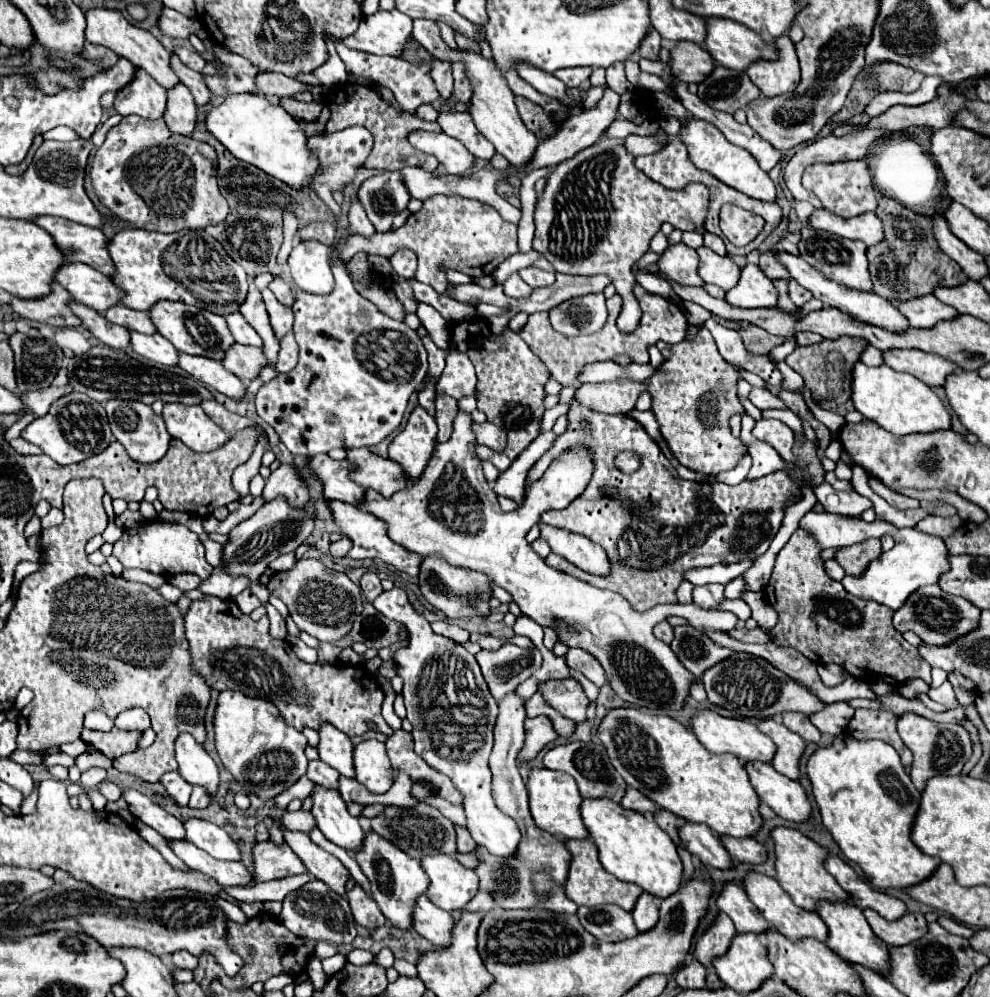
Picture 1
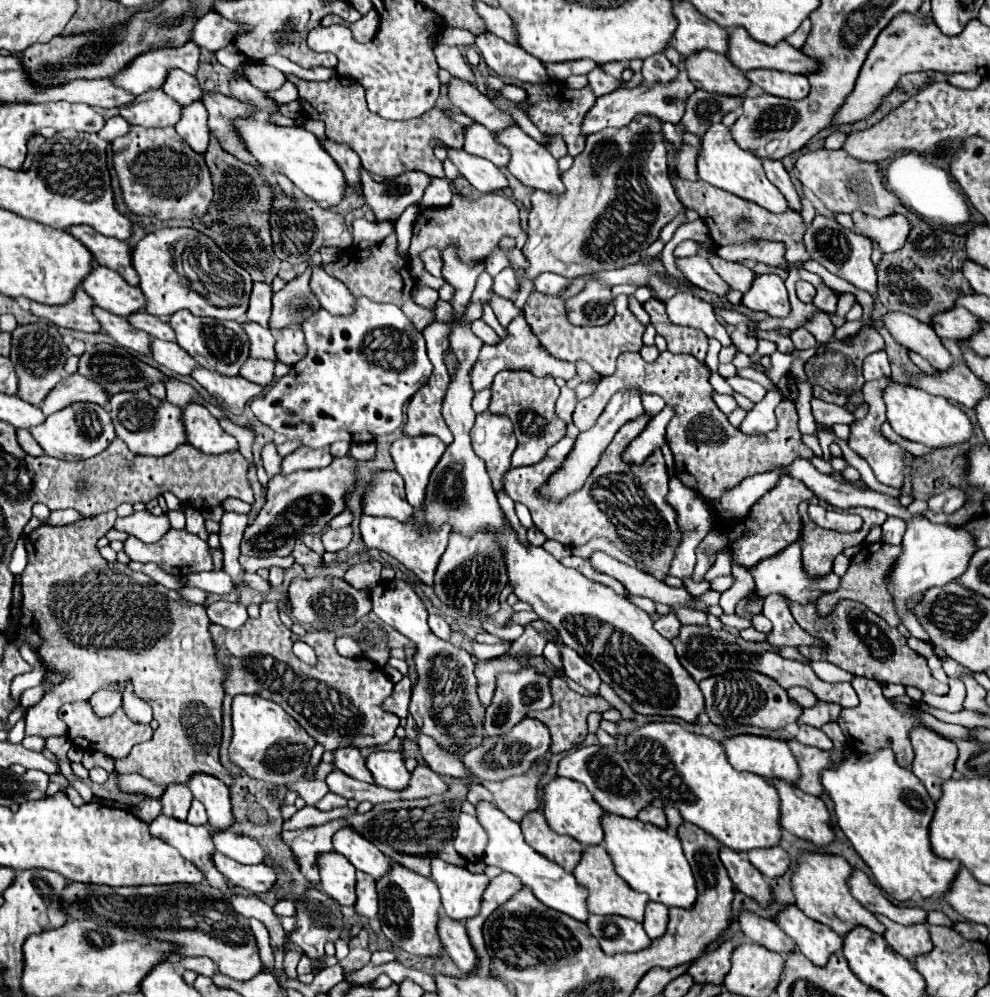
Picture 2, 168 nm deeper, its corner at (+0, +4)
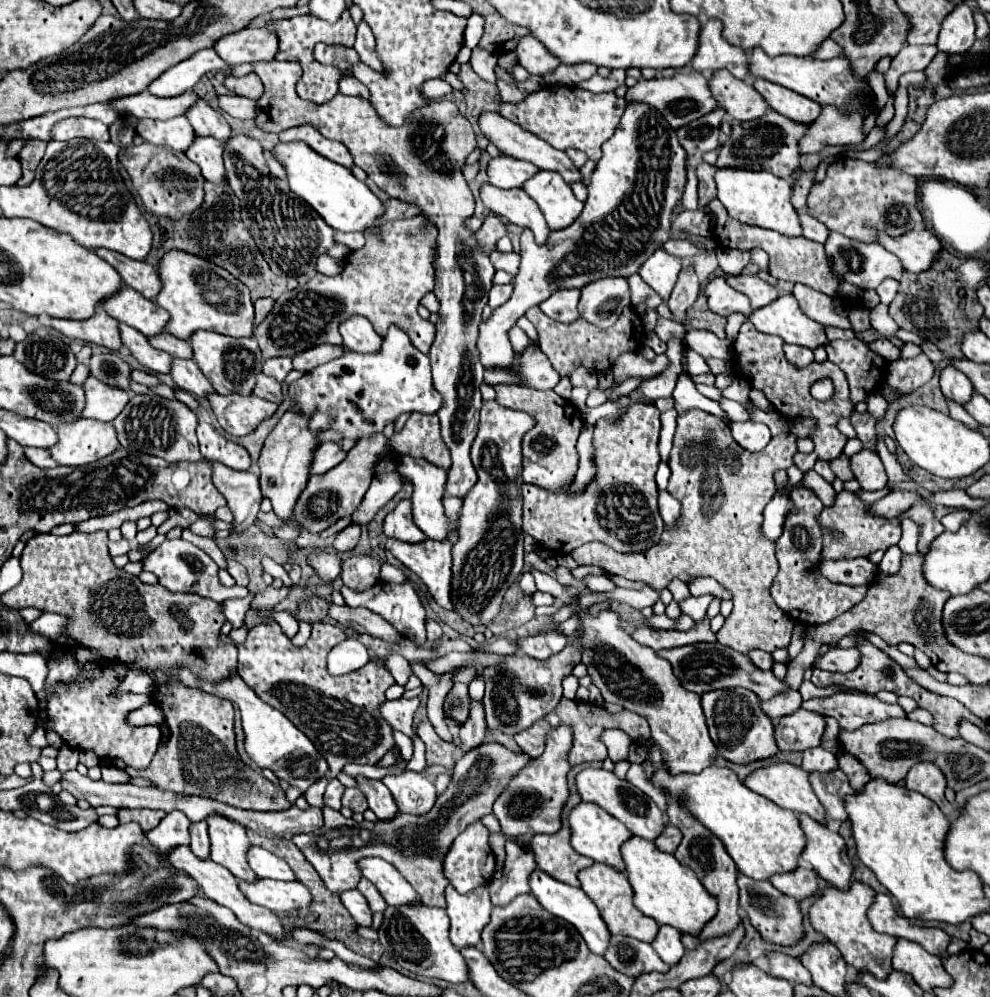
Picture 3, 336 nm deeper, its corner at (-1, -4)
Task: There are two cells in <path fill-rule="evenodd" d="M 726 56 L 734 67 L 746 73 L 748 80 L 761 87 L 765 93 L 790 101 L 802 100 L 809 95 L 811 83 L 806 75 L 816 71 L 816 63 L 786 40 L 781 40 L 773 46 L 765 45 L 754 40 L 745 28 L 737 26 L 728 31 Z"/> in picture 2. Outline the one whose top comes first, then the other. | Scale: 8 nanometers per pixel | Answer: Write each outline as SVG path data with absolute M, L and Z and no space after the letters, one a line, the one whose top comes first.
M742 26L728 31L726 56L734 67L744 73L754 69L770 69L809 75L816 71L815 61L786 40L773 46L765 45L754 40Z
M770 69L748 70L747 78L765 93L781 100L802 100L809 95L811 83L804 74L791 74Z

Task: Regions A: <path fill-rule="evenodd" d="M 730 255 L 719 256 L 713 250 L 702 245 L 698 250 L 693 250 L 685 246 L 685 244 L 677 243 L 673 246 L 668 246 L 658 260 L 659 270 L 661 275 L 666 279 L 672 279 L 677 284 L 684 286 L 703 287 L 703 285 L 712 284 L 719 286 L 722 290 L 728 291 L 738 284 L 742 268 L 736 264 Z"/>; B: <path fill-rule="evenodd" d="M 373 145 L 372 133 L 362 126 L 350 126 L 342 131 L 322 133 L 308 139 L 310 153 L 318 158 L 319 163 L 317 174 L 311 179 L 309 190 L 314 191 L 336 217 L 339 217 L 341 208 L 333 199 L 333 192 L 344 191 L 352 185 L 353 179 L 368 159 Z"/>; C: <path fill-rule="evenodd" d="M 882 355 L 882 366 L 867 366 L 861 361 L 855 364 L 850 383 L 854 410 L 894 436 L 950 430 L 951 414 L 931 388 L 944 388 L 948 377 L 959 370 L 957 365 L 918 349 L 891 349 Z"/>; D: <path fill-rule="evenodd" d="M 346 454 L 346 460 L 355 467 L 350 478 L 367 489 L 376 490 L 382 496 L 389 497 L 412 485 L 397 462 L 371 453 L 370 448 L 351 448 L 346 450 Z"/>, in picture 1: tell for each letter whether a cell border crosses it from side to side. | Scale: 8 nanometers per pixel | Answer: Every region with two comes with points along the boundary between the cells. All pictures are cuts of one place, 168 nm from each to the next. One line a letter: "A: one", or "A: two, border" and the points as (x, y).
A: two, border (696, 250), (698, 257), (697, 272), (705, 283)
B: one
C: two, border (884, 365), (888, 365), (896, 371), (912, 374), (931, 387)
D: one

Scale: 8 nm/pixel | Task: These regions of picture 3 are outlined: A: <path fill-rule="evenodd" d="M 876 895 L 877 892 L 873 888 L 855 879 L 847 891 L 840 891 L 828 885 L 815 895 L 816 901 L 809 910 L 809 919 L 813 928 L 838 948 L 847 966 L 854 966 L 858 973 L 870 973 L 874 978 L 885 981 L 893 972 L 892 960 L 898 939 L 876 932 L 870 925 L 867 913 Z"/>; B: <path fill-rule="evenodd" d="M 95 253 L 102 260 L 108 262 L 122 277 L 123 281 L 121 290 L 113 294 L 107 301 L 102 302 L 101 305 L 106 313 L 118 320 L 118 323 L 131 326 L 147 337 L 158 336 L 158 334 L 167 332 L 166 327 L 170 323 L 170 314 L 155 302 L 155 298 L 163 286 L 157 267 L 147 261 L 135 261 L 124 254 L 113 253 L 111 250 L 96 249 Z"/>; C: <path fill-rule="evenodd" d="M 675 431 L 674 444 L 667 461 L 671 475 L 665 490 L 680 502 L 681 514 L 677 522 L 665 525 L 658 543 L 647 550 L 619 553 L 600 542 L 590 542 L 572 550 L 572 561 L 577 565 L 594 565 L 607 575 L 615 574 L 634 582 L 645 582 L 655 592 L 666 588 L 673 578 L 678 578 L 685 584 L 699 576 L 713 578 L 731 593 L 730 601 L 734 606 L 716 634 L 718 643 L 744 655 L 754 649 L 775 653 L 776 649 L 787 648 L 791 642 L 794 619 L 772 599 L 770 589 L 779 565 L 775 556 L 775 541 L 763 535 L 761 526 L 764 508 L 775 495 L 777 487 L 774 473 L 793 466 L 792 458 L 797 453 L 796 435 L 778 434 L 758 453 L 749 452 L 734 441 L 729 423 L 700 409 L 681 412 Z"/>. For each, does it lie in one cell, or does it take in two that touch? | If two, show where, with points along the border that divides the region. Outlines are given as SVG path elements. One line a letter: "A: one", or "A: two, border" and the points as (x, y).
A: one
B: two, border (123, 285), (125, 284), (136, 289), (154, 301)
C: one

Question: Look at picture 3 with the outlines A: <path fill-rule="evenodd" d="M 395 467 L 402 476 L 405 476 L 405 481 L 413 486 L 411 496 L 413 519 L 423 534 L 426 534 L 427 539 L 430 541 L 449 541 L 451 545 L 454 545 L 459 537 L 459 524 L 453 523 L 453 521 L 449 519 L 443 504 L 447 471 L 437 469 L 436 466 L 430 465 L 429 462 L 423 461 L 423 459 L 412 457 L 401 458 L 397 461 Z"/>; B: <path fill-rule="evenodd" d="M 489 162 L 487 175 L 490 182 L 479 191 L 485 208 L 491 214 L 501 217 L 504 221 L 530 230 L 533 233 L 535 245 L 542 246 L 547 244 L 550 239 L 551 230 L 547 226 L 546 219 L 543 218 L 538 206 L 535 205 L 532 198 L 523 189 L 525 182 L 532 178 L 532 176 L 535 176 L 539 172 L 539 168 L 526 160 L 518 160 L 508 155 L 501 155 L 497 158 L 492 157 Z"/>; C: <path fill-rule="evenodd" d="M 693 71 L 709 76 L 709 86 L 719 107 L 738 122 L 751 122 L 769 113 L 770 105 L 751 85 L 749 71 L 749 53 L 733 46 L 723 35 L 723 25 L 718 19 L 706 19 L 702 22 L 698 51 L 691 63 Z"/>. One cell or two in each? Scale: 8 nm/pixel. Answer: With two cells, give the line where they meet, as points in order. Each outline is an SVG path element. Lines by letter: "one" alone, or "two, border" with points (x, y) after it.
A: one
B: two, border (489, 183), (498, 188), (522, 189)
C: two, border (710, 76), (714, 71), (724, 68), (739, 79), (747, 81)

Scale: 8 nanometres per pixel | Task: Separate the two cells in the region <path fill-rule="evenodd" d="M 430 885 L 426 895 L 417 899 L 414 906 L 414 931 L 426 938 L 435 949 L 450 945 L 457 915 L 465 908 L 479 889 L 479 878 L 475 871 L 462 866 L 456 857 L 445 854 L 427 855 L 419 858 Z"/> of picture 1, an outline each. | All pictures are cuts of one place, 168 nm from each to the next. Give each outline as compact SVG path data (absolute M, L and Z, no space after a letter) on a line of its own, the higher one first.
M427 855L419 861L430 880L427 899L438 908L459 915L479 889L476 872L462 866L451 855Z
M426 895L414 906L414 931L426 938L435 949L450 945L457 914L447 912L430 902Z

